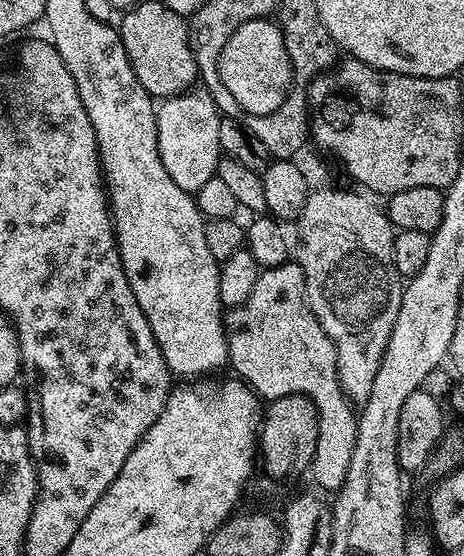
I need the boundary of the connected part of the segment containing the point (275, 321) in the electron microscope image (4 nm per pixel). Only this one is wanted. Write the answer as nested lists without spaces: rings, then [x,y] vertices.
[[[286,262],[278,268],[258,271],[251,298],[237,308],[228,309],[225,337],[229,343],[231,368],[262,401],[272,402],[295,395],[313,401],[321,421],[311,477],[329,494],[336,493],[343,486],[347,468],[351,466],[357,416],[339,382],[335,346],[305,301],[305,275],[300,263]]]

